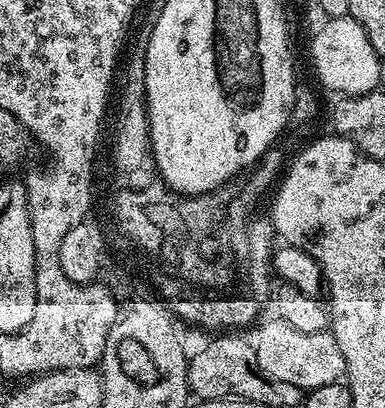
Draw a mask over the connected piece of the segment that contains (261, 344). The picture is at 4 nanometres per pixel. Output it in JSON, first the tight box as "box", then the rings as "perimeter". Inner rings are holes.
{"box":[255,318,346,390],"perimeter":[[[272,318],[257,332],[255,347],[259,370],[275,382],[291,382],[296,388],[308,390],[315,386],[338,383],[346,375],[345,353],[339,350],[332,331],[303,334],[287,322]]]}

